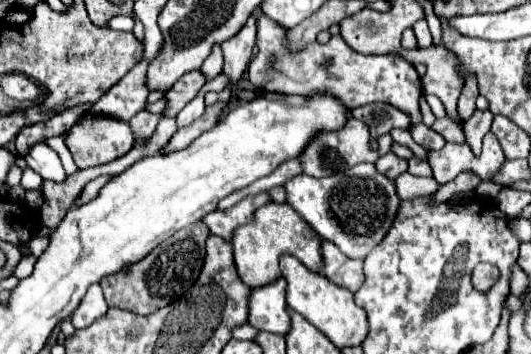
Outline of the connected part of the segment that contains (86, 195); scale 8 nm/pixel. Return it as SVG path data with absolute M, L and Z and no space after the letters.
M100 176L100 178L96 178L96 180L88 182L88 184L86 184L86 188L82 190L80 198L74 202L74 206L86 204L86 202L90 202L92 198L96 198L96 196L98 196L98 192L100 192L100 188L106 184L106 180L110 180L110 178L108 178L108 176Z

